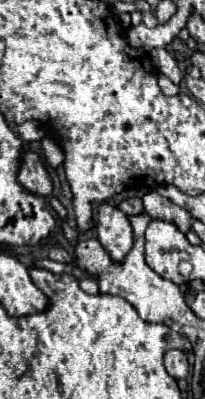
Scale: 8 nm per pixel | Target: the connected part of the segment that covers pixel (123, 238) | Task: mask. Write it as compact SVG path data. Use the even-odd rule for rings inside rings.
M101 203L97 207L95 217L97 227L97 239L105 247L105 251L111 255L113 261L123 261L123 257L133 247L133 229L129 223L129 217L117 209L111 203Z

